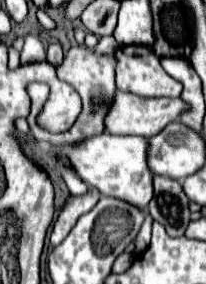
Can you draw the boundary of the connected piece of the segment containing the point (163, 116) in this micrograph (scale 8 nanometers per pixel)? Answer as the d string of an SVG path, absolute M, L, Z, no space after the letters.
M116 92L114 104L106 116L106 130L110 134L134 134L152 138L162 130L162 126L168 126L170 122L178 120L190 106L182 98L142 98L130 92Z

